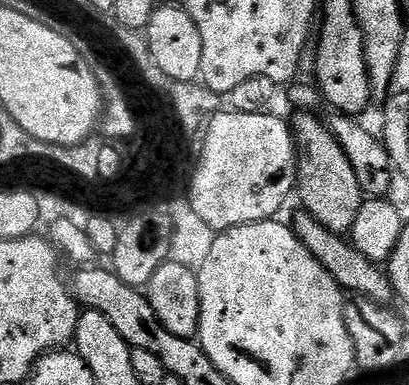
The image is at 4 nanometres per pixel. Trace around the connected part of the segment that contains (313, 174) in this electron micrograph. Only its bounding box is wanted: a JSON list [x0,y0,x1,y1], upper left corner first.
[289,113,364,236]

